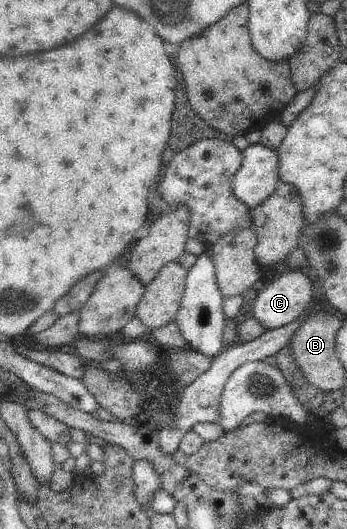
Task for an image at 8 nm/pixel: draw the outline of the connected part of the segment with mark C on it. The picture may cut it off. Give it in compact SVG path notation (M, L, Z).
M293 270L261 287L251 315L266 330L274 330L295 321L312 297L311 280L305 271Z

